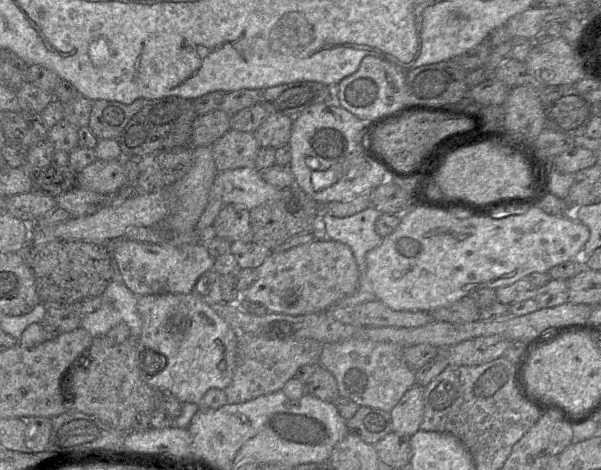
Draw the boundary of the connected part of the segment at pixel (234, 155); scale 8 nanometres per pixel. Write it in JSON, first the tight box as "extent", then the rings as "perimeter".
{"extent":[211,129,261,172],"perimeter":[[[235,129],[227,131],[211,147],[218,172],[252,167],[261,148],[254,133]]]}

